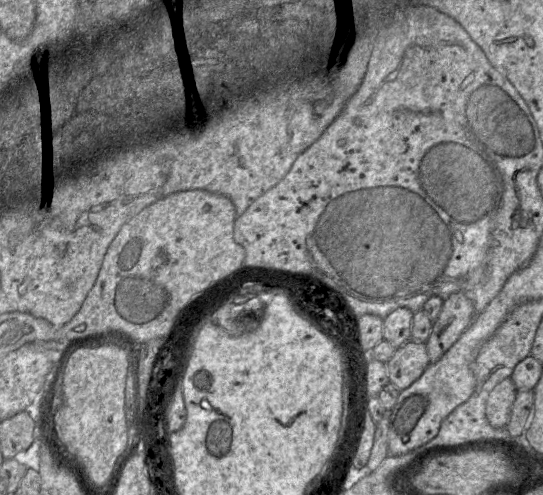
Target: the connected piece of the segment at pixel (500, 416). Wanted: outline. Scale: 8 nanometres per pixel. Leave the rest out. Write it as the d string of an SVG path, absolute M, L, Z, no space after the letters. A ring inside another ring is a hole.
M511 377L503 379L492 389L486 402L486 417L492 427L507 426L517 392Z

